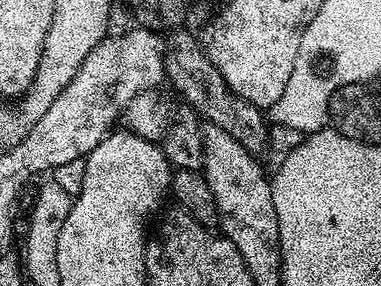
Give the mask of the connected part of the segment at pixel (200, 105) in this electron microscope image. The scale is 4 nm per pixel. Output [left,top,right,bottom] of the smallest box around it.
[164,28,268,156]

